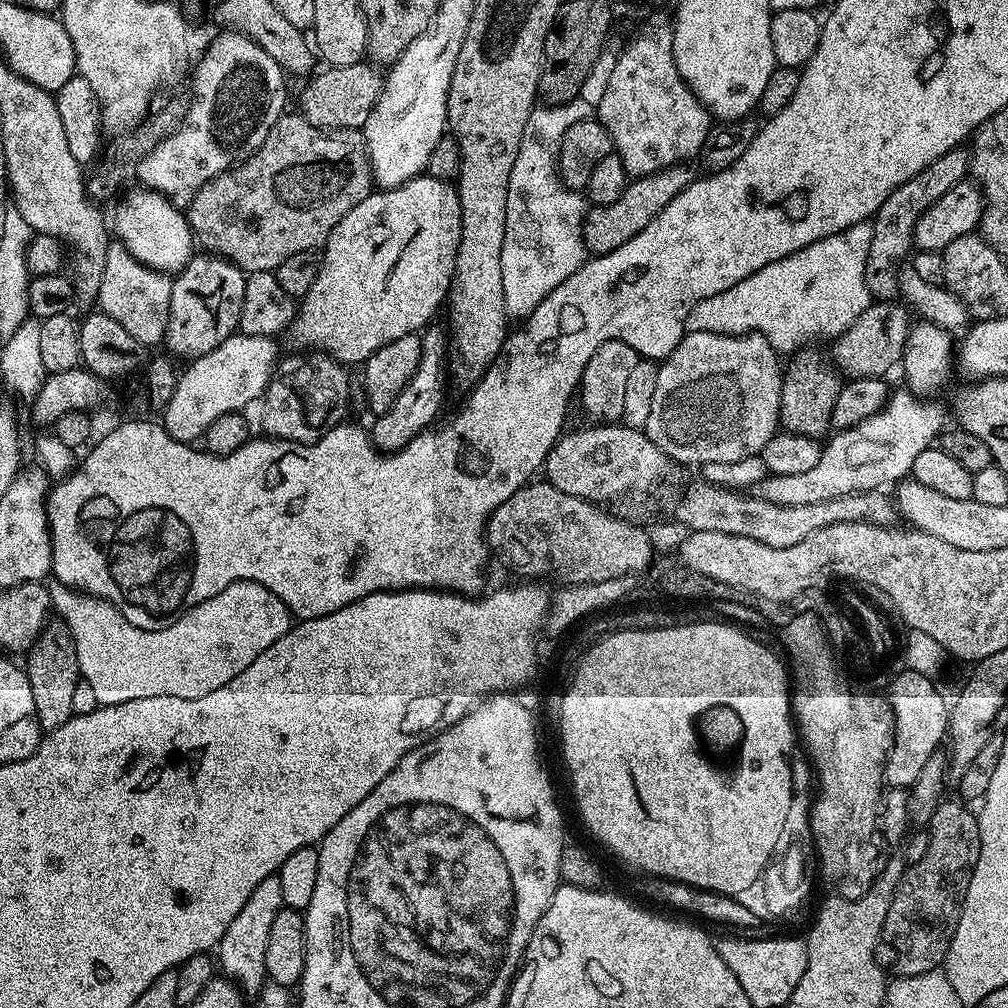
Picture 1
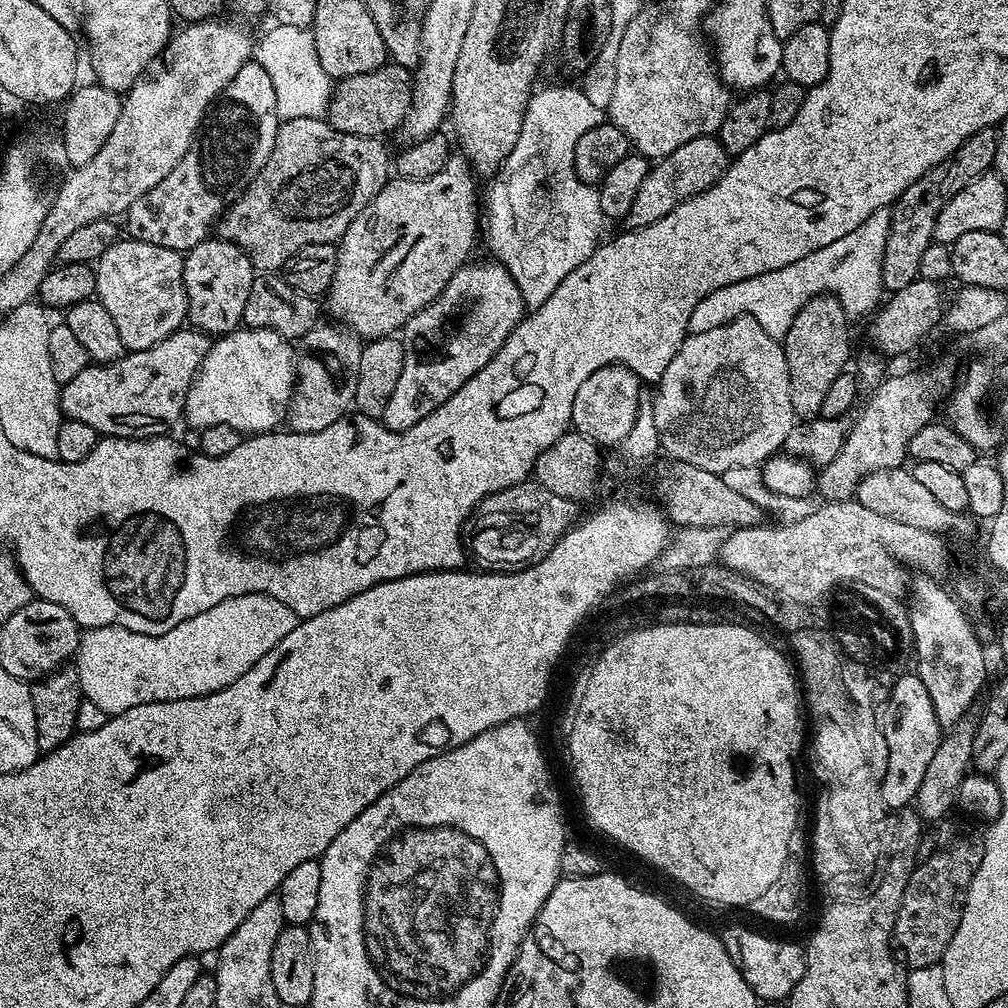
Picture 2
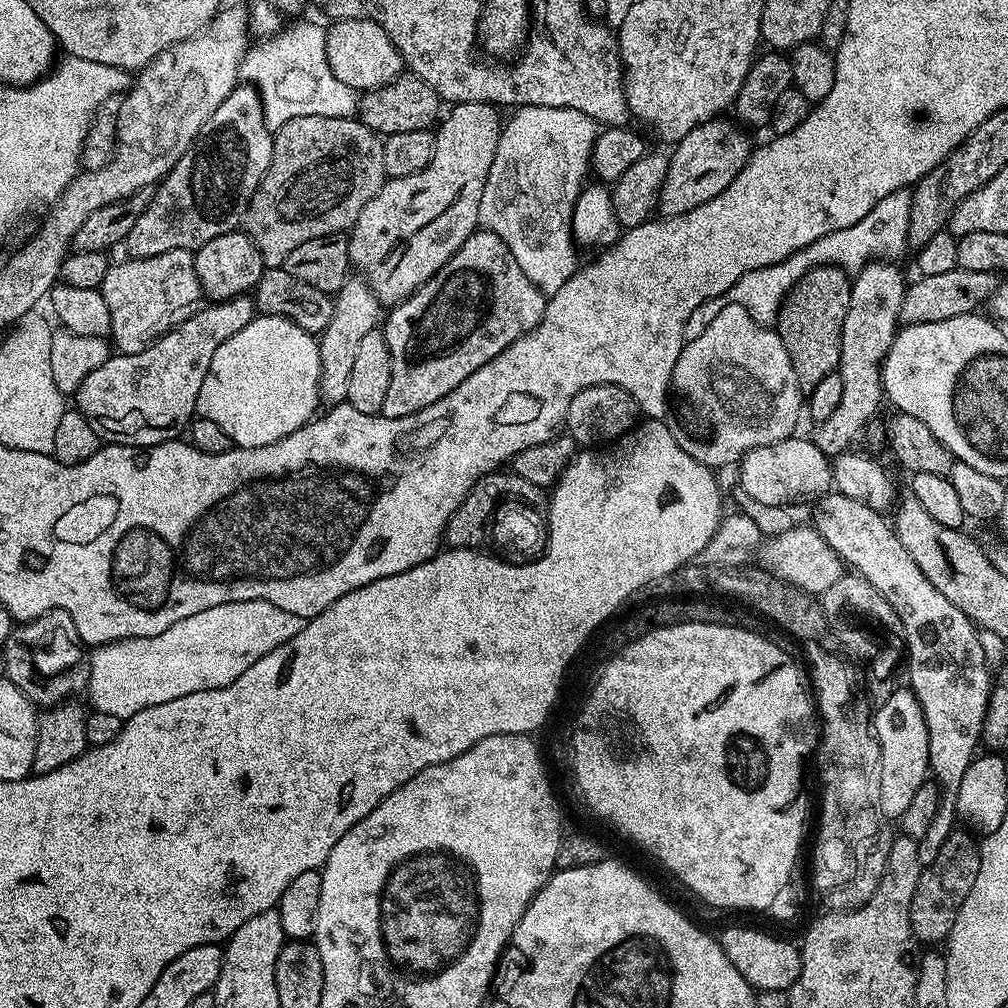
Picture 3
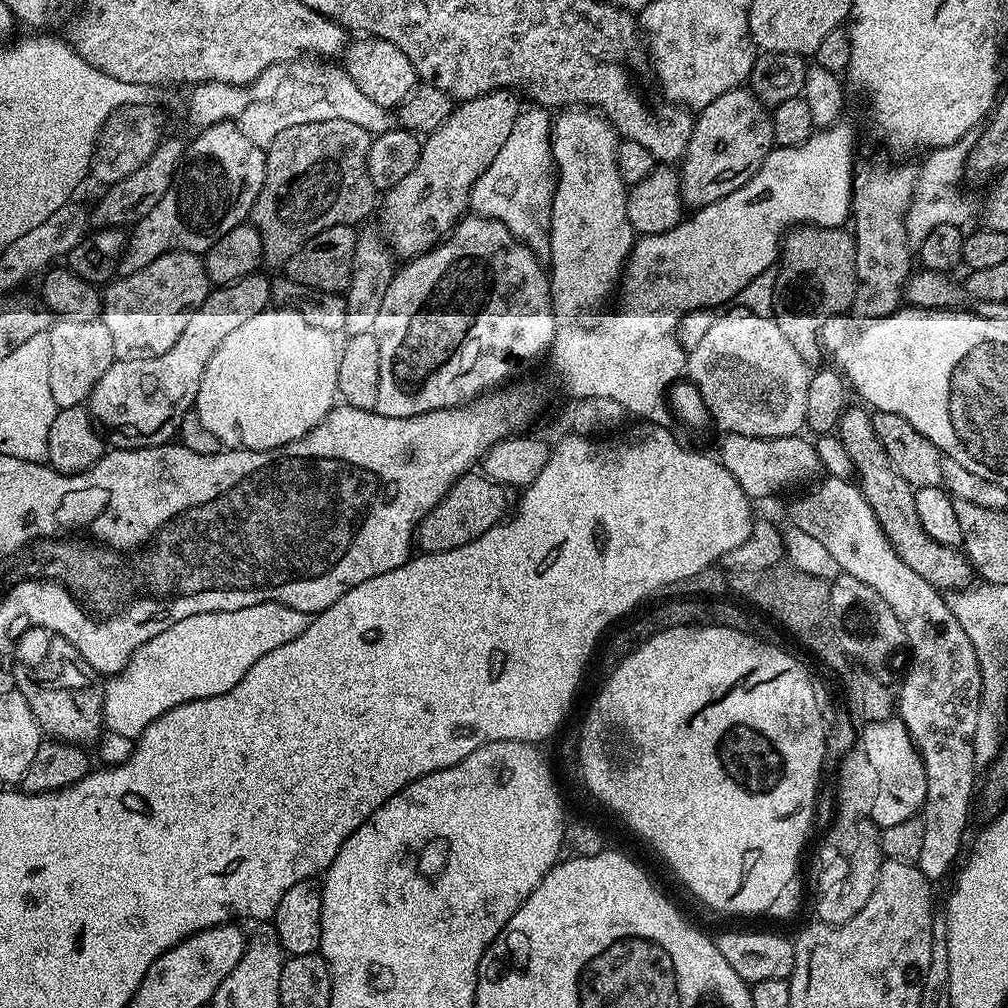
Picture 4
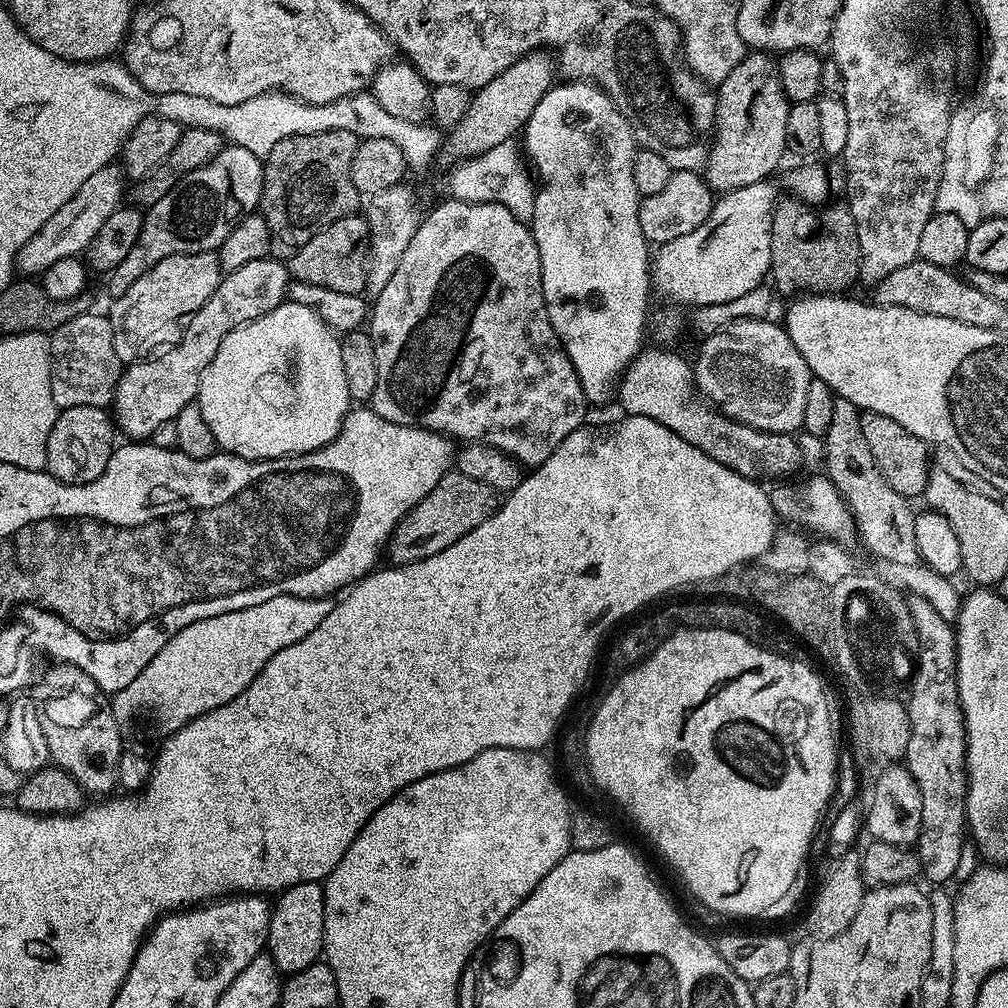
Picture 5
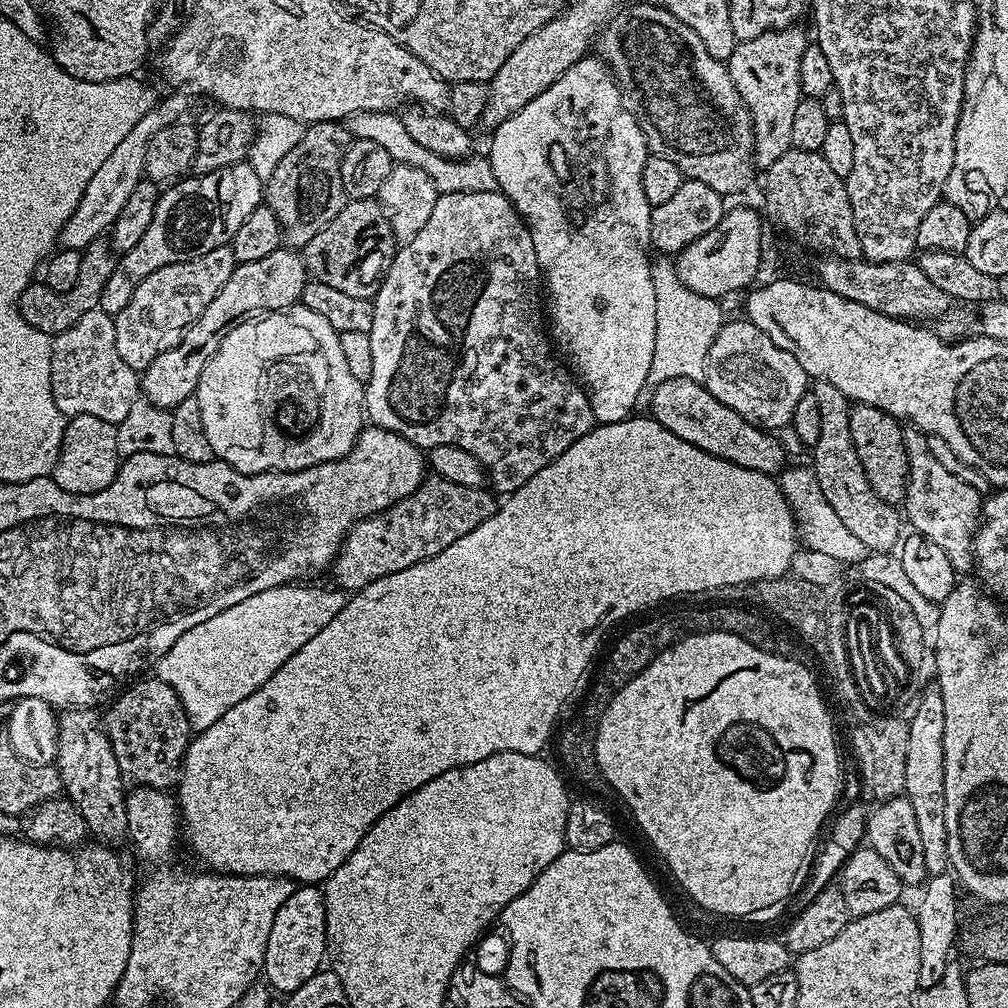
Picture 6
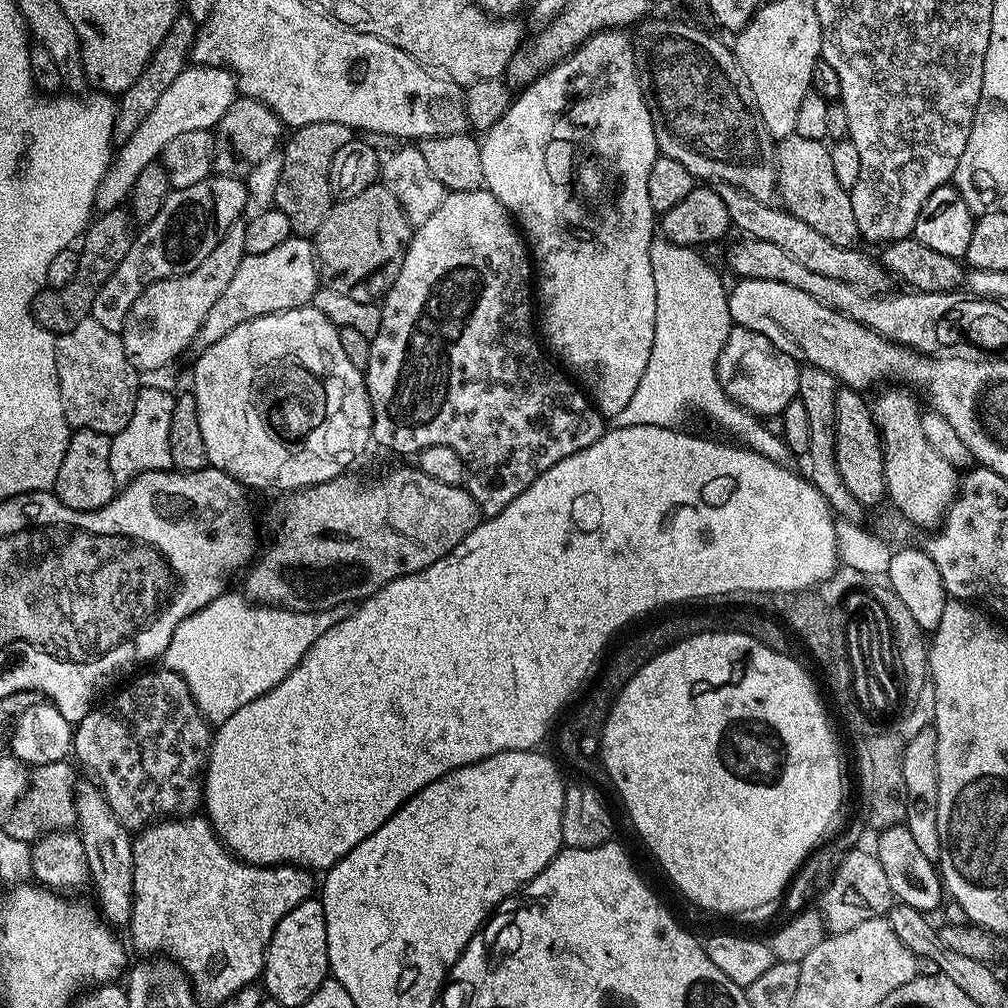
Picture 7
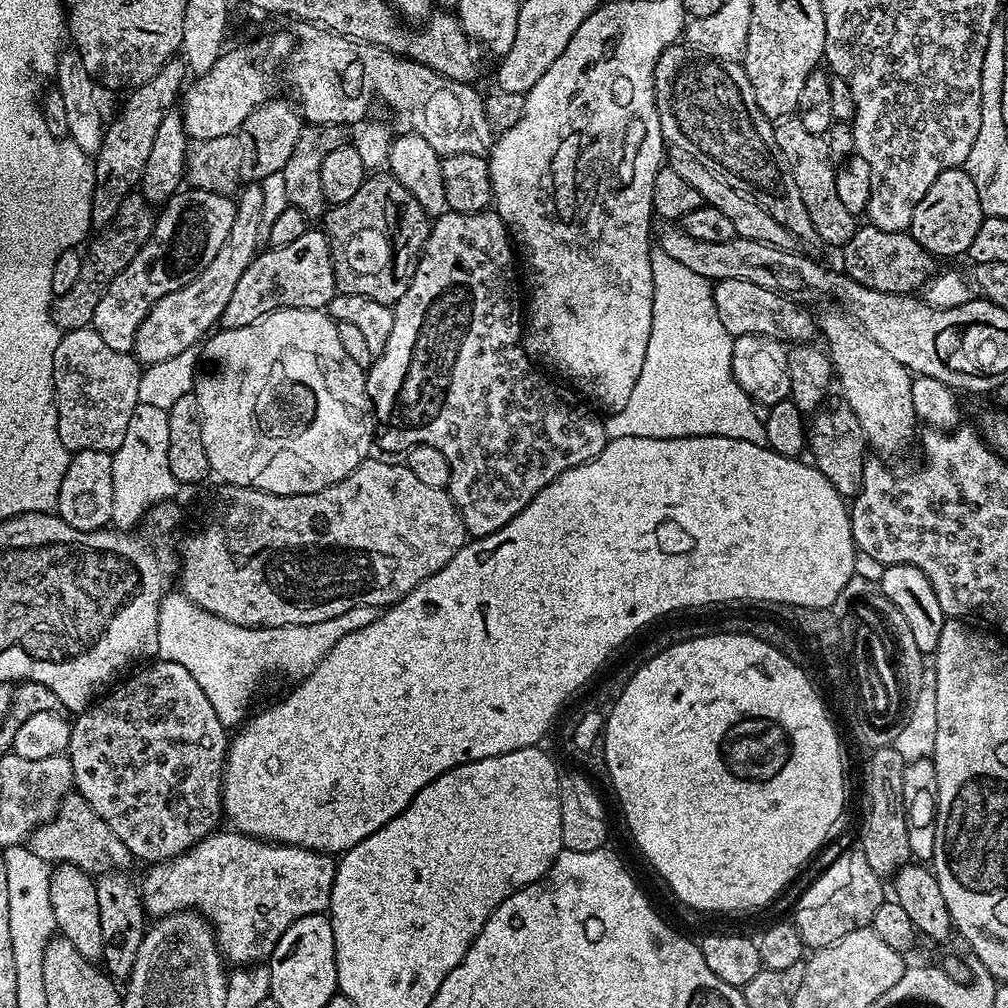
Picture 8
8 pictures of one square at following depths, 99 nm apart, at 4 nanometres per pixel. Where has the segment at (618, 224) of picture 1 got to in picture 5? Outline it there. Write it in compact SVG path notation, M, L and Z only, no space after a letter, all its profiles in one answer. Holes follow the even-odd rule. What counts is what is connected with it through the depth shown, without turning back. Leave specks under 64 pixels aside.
M749 51L730 70L730 74L718 85L716 101L716 126L712 147L708 150L706 179L708 187L717 193L733 192L735 188L750 186L759 180L769 179L772 171L780 164L780 159L786 156L786 118L790 101L782 90L780 70L777 61L767 52Z

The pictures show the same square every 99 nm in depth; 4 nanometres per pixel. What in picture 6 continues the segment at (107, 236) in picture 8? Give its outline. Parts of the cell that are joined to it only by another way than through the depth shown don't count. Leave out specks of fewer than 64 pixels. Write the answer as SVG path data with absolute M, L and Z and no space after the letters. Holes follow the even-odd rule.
M101 238L90 242L88 247L82 252L82 270L78 270L78 282L70 286L70 290L65 292L55 292L43 282L33 282L22 290L20 295L20 313L30 326L42 330L49 338L56 336L62 330L70 330L82 314L90 314L100 306L102 298L102 286L106 286L106 281L110 279L110 274L114 274L117 257L114 255L111 243L107 239Z

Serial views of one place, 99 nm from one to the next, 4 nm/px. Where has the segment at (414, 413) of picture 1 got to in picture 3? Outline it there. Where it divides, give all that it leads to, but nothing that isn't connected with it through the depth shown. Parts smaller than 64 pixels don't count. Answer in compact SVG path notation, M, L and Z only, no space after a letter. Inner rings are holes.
M477 230L466 242L414 294L400 304L391 305L392 312L383 317L382 331L390 350L390 386L386 389L386 402L382 402L382 415L386 418L402 418L418 410L426 410L438 398L446 398L458 382L466 382L478 366L486 366L502 350L506 350L530 330L538 326L544 313L546 297L543 292L522 274L514 254L498 234Z

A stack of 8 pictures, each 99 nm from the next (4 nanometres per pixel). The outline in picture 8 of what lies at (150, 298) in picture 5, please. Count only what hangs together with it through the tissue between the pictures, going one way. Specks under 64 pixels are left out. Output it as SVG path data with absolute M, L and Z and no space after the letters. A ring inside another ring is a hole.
M252 182L244 187L239 189L238 199L235 201L234 226L230 226L230 234L222 250L214 254L214 262L210 262L210 266L206 266L206 270L202 270L198 278L154 302L146 318L142 318L136 331L134 349L134 355L141 365L166 362L187 348L197 347L219 325L222 310L226 310L226 302L230 302L230 294L234 294L238 278L242 278L246 266L250 266L261 247L262 233L266 228L262 222L264 202L259 183Z

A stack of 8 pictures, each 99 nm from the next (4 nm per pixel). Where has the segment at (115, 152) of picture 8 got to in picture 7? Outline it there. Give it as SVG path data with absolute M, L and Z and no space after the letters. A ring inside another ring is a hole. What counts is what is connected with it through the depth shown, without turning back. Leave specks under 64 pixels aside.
M177 15L176 20L166 34L166 38L162 40L158 50L150 58L146 70L142 70L142 74L138 74L138 82L134 82L134 86L127 88L119 97L120 109L114 112L113 125L113 135L117 145L125 144L130 136L138 130L138 126L142 126L146 116L157 105L158 98L162 98L162 94L166 94L166 90L173 85L174 78L178 78L178 74L182 74L182 70L189 67L192 43L196 41L197 31L198 22L193 16Z

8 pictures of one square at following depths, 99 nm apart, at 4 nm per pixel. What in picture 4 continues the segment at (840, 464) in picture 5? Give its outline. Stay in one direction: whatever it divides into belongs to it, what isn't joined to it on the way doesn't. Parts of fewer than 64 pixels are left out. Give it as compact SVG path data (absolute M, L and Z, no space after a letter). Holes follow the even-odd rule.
M849 406L845 408L838 435L858 479L862 495L870 504L877 516L882 530L889 539L890 546L897 551L906 566L920 574L926 582L932 583L939 590L959 590L973 583L972 563L968 561L960 548L951 548L942 542L934 542L926 530L922 530L922 522L918 522L918 514L914 510L914 489L912 485L892 468L886 450L882 450L882 442L878 442L878 434L874 434L872 412L867 407Z

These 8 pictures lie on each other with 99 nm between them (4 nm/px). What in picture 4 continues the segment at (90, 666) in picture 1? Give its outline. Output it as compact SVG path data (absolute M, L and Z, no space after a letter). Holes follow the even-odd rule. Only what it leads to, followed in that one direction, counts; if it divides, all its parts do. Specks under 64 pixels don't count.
M266 602L258 606L246 606L242 610L226 610L210 614L194 614L190 618L174 620L162 634L150 638L126 662L126 666L115 676L107 677L104 689L104 723L107 731L126 734L126 738L135 741L166 710L174 710L174 706L182 706L186 702L194 702L202 698L214 698L218 694L226 694L262 658L262 654L270 654L270 650L278 650L278 646L286 646L286 642L294 642L302 630L306 630L310 616L302 610L294 610L285 604Z

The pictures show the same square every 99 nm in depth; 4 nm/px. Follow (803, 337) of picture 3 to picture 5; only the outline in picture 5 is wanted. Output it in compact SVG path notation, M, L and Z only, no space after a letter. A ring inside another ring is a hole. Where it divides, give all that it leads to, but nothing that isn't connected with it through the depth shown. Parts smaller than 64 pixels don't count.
M781 199L772 210L770 280L775 291L785 292L788 298L797 294L847 293L847 288L860 280L858 230L847 203L817 206L787 199Z

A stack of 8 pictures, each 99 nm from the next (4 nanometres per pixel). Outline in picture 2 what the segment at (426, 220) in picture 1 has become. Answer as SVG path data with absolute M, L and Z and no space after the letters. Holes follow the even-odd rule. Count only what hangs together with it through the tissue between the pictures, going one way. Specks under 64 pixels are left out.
M463 154L449 155L438 174L421 180L389 179L382 190L350 222L346 234L336 244L338 264L334 282L326 293L331 319L365 341L391 336L422 310L454 278L462 265L469 263L476 244L476 183L472 165Z

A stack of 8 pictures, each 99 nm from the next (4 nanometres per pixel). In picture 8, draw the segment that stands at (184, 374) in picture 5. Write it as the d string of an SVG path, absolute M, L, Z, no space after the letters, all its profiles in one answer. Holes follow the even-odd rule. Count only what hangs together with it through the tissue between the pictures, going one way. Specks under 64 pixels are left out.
M309 230L302 234L302 238L289 242L287 246L268 246L257 251L250 266L246 266L246 271L242 273L242 278L238 278L238 286L234 286L234 294L230 294L230 302L226 302L226 310L222 310L220 315L219 327L250 326L266 314L283 308L324 310L336 295L332 251L327 235L323 231Z

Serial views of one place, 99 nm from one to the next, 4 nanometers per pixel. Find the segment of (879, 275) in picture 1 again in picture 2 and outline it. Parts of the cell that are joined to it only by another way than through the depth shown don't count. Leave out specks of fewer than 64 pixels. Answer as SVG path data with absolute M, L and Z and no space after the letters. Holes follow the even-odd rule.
M996 128L978 130L978 134L966 138L966 142L958 146L951 160L943 160L938 166L926 170L926 174L906 186L904 193L891 205L890 234L886 238L886 250L882 256L882 282L889 293L902 290L902 286L910 286L910 282L918 279L918 265L926 246L934 242L932 231L942 206L946 206L954 194L970 186L974 178L995 165L997 135Z

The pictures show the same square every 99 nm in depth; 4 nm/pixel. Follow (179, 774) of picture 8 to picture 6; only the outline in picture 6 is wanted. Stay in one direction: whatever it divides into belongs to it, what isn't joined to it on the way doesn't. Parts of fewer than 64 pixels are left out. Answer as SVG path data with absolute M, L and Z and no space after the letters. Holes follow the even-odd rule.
M159 678L151 679L140 680L133 688L125 687L102 716L102 727L125 781L168 790L178 780L178 769L190 739L190 721L176 691Z

